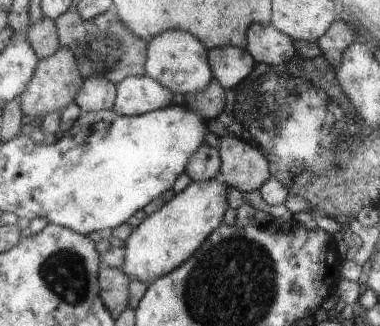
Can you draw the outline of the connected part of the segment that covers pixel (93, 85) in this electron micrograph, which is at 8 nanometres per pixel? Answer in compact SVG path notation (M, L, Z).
M94 75L85 78L85 84L77 97L77 104L86 113L114 110L118 92L119 84L110 81L106 75Z

